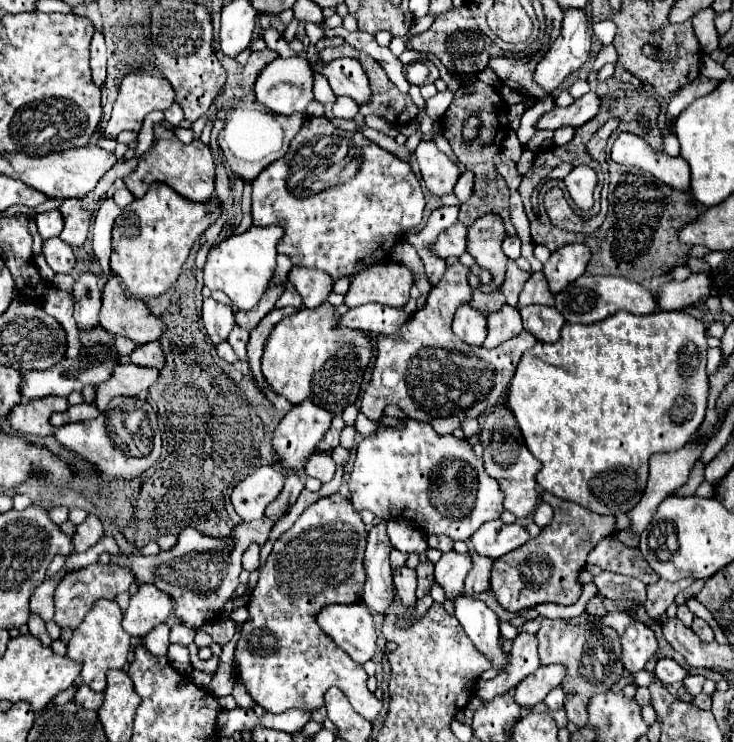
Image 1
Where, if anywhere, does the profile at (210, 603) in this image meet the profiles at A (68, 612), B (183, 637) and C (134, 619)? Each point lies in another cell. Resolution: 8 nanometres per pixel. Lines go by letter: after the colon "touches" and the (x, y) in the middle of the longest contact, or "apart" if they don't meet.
A: touches (127, 568)
B: touches (186, 625)
C: touches (162, 591)

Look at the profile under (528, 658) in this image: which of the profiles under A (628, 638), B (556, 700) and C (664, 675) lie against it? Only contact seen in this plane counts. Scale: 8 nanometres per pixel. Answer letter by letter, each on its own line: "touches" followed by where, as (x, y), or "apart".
A: apart
B: apart
C: apart

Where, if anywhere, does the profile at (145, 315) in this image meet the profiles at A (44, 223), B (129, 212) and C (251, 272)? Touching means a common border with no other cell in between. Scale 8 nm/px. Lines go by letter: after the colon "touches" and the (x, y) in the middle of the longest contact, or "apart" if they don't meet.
A: apart
B: touches (124, 287)
C: apart

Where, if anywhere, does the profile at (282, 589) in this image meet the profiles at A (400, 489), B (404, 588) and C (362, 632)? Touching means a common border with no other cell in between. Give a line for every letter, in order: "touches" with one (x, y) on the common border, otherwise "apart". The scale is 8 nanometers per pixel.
A: touches (353, 506)
B: apart
C: touches (330, 636)

